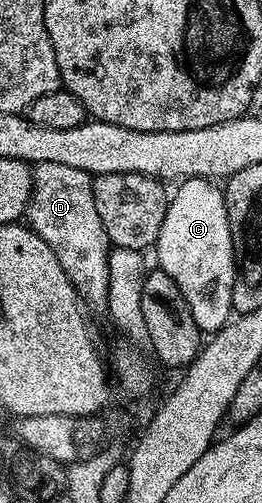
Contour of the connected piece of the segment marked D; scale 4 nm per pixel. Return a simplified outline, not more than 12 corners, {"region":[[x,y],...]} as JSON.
{"region":[[31,170],[25,217],[84,306],[106,310],[107,238],[92,174]]}

